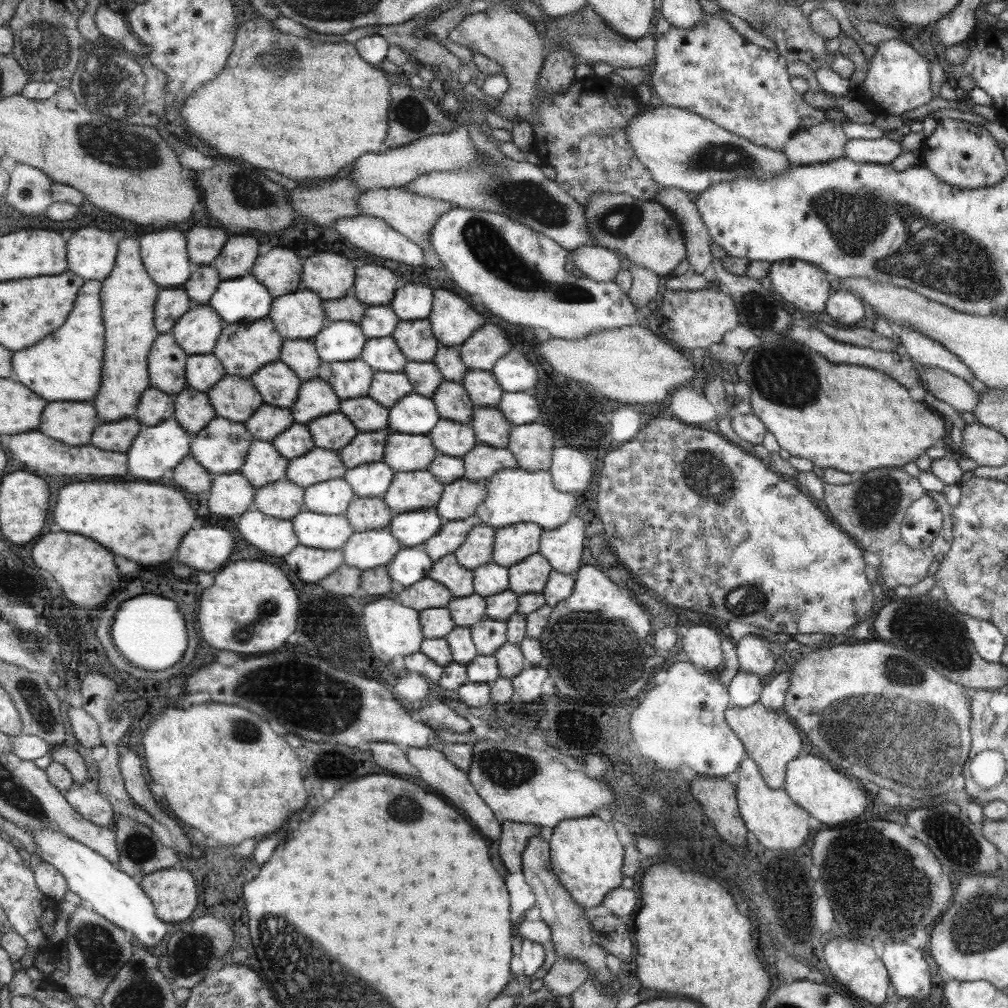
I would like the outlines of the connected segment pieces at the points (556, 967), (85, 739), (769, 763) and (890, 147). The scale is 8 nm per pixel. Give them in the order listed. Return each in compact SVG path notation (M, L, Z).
M559 957L548 969L541 982L553 996L569 996L588 978L587 967L575 961Z
M70 707L68 711L69 726L78 742L87 748L104 744L99 721L83 707Z
M759 701L745 708L729 707L724 713L728 726L736 733L737 738L744 742L746 756L753 759L759 767L764 782L773 790L784 785L784 773L787 764L799 756L801 738L791 722L777 712L766 709Z
M881 137L876 140L848 140L843 157L849 157L857 162L890 165L899 154L902 154L899 141Z

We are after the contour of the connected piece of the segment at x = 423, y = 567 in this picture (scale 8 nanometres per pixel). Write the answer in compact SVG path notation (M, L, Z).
M422 546L401 548L387 565L388 575L391 580L399 582L404 587L409 587L427 578L433 563Z

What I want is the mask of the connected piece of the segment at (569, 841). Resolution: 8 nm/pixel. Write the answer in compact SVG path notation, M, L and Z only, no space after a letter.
M589 815L560 821L552 828L549 846L552 848L553 872L558 876L563 886L568 889L571 897L586 909L599 906L599 903L604 900L604 896L619 887L619 882L621 882L622 872L619 872L619 868L624 866L623 848L617 840L613 825L614 823L611 821L603 821L595 815Z

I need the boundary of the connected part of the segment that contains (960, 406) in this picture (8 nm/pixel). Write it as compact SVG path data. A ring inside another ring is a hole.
M914 363L923 388L929 391L937 400L949 404L955 410L972 412L978 403L978 392L960 378L933 366L923 366Z

